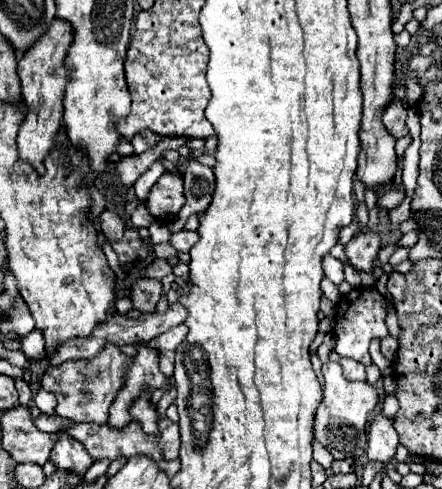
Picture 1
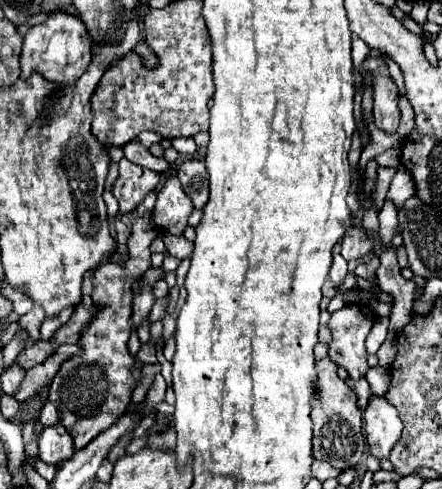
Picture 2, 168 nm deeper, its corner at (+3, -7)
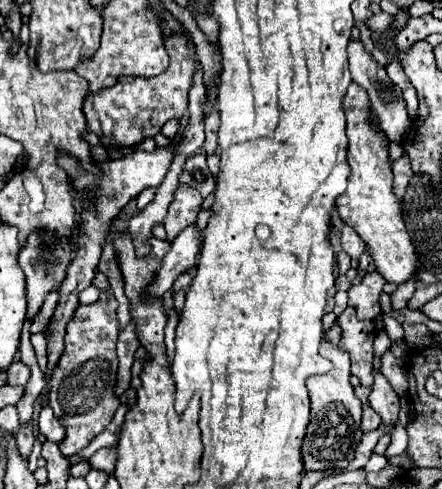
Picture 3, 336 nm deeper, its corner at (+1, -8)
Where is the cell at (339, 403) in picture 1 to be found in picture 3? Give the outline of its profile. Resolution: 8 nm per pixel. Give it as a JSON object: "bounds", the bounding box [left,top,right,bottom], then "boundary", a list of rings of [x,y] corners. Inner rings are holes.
{"bounds":[303,342,363,470],"boundary":[[[323,342],[321,356],[333,362],[333,370],[321,376],[307,378],[307,390],[311,398],[311,422],[307,426],[307,436],[303,440],[303,462],[307,470],[347,468],[347,462],[351,462],[351,456],[355,456],[355,448],[363,438],[363,430],[359,430],[361,402],[353,394],[353,386],[349,384],[347,352]]]}

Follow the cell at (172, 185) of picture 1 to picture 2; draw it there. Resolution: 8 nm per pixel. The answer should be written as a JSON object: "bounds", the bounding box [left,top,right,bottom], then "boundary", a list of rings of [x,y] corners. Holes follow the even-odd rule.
{"bounds":[151,173,193,235],"boundary":[[[173,173],[157,195],[157,205],[151,213],[153,223],[161,231],[167,231],[171,235],[183,235],[191,211],[193,211],[193,201],[181,189],[181,183]]]}

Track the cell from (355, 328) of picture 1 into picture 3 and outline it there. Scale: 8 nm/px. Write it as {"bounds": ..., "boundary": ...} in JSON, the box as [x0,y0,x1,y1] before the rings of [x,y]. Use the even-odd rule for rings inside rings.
{"bounds":[337,306,377,386],"boundary":[[[347,306],[339,316],[337,324],[341,328],[339,348],[351,356],[351,374],[361,380],[363,386],[373,384],[373,340],[377,336],[377,326],[373,320],[359,320],[355,308]]]}

